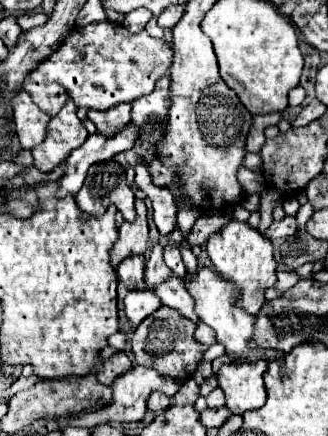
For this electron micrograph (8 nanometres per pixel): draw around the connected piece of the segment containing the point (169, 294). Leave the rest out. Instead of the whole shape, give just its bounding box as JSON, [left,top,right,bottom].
[152,275,198,323]

